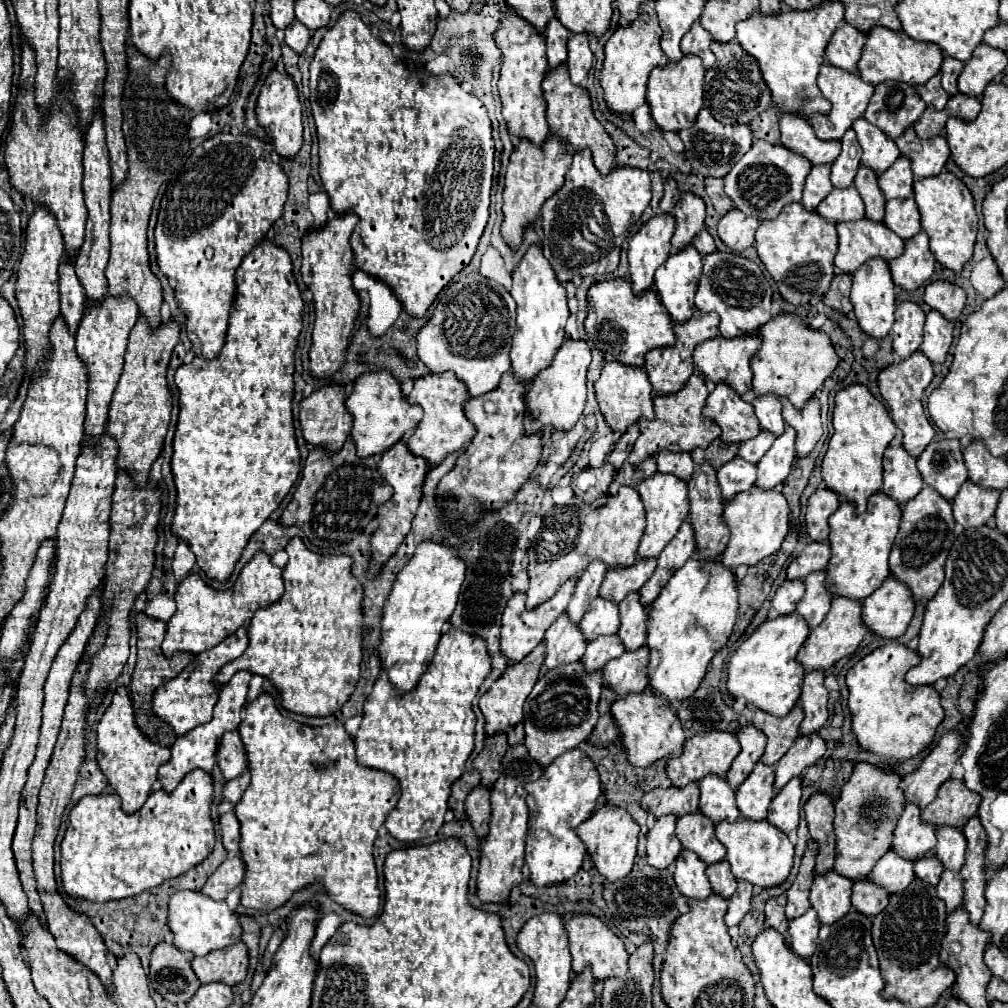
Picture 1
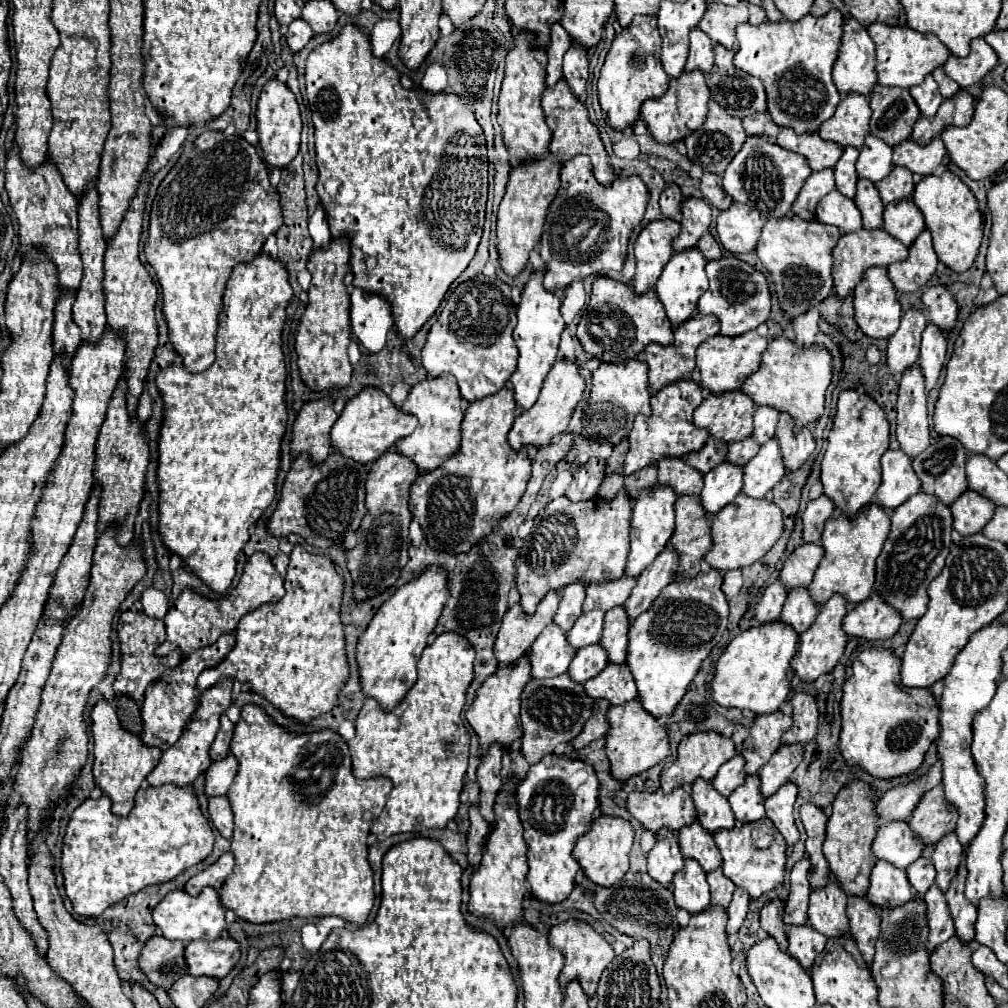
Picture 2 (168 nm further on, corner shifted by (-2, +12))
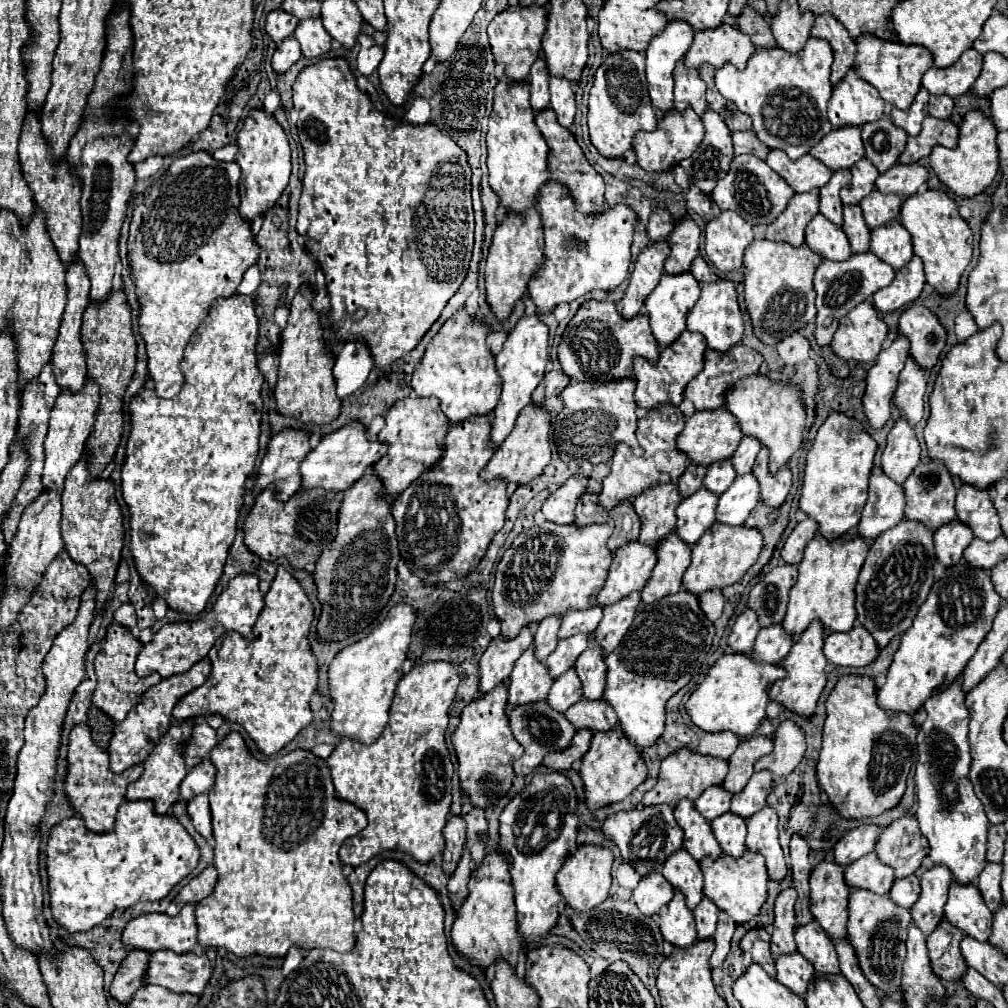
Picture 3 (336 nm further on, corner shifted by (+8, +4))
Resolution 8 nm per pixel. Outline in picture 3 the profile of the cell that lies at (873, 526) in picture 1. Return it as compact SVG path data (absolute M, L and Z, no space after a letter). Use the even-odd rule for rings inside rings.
M814 536L806 550L804 558L798 564L798 580L790 592L788 612L784 616L784 630L790 634L800 634L812 620L820 620L830 632L848 632L856 620L856 580L860 572L860 564L864 564L864 556L868 554L868 542L854 536L850 542L842 540L824 540L824 536Z

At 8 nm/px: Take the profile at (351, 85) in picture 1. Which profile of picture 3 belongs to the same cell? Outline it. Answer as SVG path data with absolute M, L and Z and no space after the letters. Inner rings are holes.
M324 58L316 64L310 64L302 68L302 72L296 76L294 82L294 110L298 112L298 136L304 150L304 188L300 198L300 214L298 214L298 232L306 238L306 248L312 252L316 262L322 266L326 274L326 286L330 296L330 324L336 330L336 338L340 340L352 340L352 338L364 338L370 346L374 364L378 368L384 368L392 364L394 360L406 356L426 334L426 330L438 320L442 308L446 302L454 296L458 286L462 284L466 272L468 272L468 260L472 256L472 244L474 244L474 210L472 210L472 196L470 196L470 164L468 154L462 152L462 148L436 124L396 124L390 116L378 112L370 100L370 94L362 92L356 76L350 70L350 64L346 58Z

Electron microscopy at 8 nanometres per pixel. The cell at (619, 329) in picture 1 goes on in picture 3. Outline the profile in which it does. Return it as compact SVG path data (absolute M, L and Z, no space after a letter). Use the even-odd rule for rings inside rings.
M586 300L576 316L570 320L568 328L562 334L558 346L558 358L562 370L576 380L594 380L608 382L618 378L632 376L632 358L644 356L652 364L658 362L658 342L652 336L650 320L646 314L638 314L636 318L626 320L614 302L596 302Z

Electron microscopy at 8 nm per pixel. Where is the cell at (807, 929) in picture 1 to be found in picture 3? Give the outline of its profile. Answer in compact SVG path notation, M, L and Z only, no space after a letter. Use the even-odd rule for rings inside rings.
M792 952L788 956L778 956L776 972L778 972L776 978L786 988L790 988L794 994L800 994L800 996L804 996L810 980L814 978L812 964L808 964L808 960L804 960L804 956L800 956L800 952Z

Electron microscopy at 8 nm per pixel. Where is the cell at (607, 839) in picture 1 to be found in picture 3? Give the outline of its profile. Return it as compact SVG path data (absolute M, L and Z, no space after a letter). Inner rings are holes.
M584 844L564 862L560 872L556 874L556 886L564 896L564 900L574 910L580 910L580 912L592 910L594 906L602 904L608 898L608 890L612 884L612 876L610 876L612 860L614 860L614 854L610 848L604 848L598 844Z

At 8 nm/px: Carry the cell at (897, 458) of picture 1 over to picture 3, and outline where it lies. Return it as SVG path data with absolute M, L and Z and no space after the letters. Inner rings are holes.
M884 474L870 476L870 496L862 510L858 534L874 540L904 518L904 490Z

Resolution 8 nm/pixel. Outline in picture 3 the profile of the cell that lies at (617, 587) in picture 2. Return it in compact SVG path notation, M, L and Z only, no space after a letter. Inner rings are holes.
M596 604L596 606L592 606L592 608L586 608L584 612L566 612L558 636L560 636L560 638L568 638L568 636L574 636L576 632L588 634L588 632L596 630L598 624L600 624L602 608L604 608L604 606Z

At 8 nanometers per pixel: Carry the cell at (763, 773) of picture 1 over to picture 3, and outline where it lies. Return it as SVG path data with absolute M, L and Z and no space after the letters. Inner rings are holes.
M726 812L724 816L716 818L710 822L716 840L722 846L724 854L730 854L734 858L742 856L746 846L744 846L744 838L746 838L746 820L742 816L734 816L732 812Z

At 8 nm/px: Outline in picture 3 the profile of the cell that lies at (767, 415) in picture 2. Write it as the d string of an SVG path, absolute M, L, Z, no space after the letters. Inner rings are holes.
M744 436L740 440L740 446L736 448L734 456L732 456L732 464L736 468L738 474L746 474L752 470L756 454L760 452L760 440L752 440L752 436Z

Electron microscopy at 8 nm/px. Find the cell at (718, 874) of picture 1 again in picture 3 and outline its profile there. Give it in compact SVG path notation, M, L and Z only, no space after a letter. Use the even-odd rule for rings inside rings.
M704 896L702 902L694 908L694 918L696 918L698 938L708 938L708 936L712 936L714 930L716 930L716 918L718 918L718 908L716 908L716 904L712 904L712 900L708 900L708 898Z

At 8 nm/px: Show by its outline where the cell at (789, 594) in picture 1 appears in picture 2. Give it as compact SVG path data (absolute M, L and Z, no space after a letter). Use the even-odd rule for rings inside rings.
M778 580L772 582L772 584L764 590L762 598L758 600L758 604L756 604L756 608L754 608L754 620L756 620L758 624L768 624L768 622L778 620L786 596L788 596L786 588L782 588L782 584L778 584Z

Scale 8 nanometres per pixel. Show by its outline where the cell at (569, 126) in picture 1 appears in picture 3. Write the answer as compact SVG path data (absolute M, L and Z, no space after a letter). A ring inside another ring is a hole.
M546 108L544 112L538 112L534 116L536 120L536 126L540 128L550 152L548 152L548 170L552 174L554 180L558 180L560 184L564 184L570 194L574 196L576 204L578 204L578 210L580 212L586 212L586 214L596 214L596 212L602 212L604 210L604 182L602 182L602 176L588 164L582 148L578 146L574 134L560 126L560 122L556 120L556 114L552 112L552 108Z

